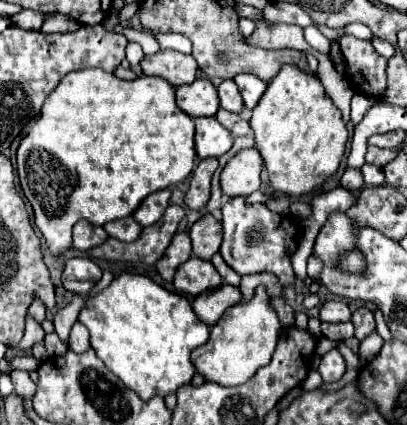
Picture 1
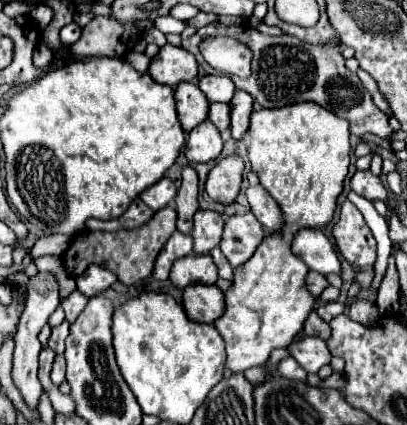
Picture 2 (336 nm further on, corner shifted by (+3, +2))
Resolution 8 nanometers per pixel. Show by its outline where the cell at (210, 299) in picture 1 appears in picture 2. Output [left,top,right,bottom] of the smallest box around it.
[182,284,224,324]

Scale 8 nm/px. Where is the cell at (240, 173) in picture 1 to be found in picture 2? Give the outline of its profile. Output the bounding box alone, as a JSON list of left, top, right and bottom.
[206,156,244,206]

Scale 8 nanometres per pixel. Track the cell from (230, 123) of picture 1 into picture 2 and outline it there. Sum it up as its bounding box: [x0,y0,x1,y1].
[208,104,230,132]

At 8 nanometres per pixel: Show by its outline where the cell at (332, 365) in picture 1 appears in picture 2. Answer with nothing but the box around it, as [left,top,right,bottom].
[290,338,332,372]

